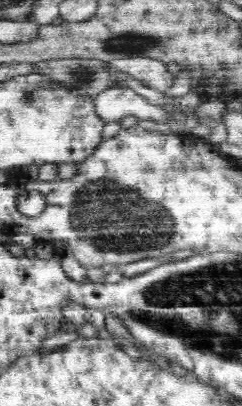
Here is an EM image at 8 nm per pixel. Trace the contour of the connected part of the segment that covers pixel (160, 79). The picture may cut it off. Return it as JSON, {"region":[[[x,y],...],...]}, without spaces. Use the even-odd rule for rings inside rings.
{"region":[[[130,57],[130,59],[115,59],[108,63],[109,65],[118,72],[129,73],[146,87],[159,92],[165,92],[174,83],[174,75],[168,71],[167,65],[162,61],[146,57]]]}

